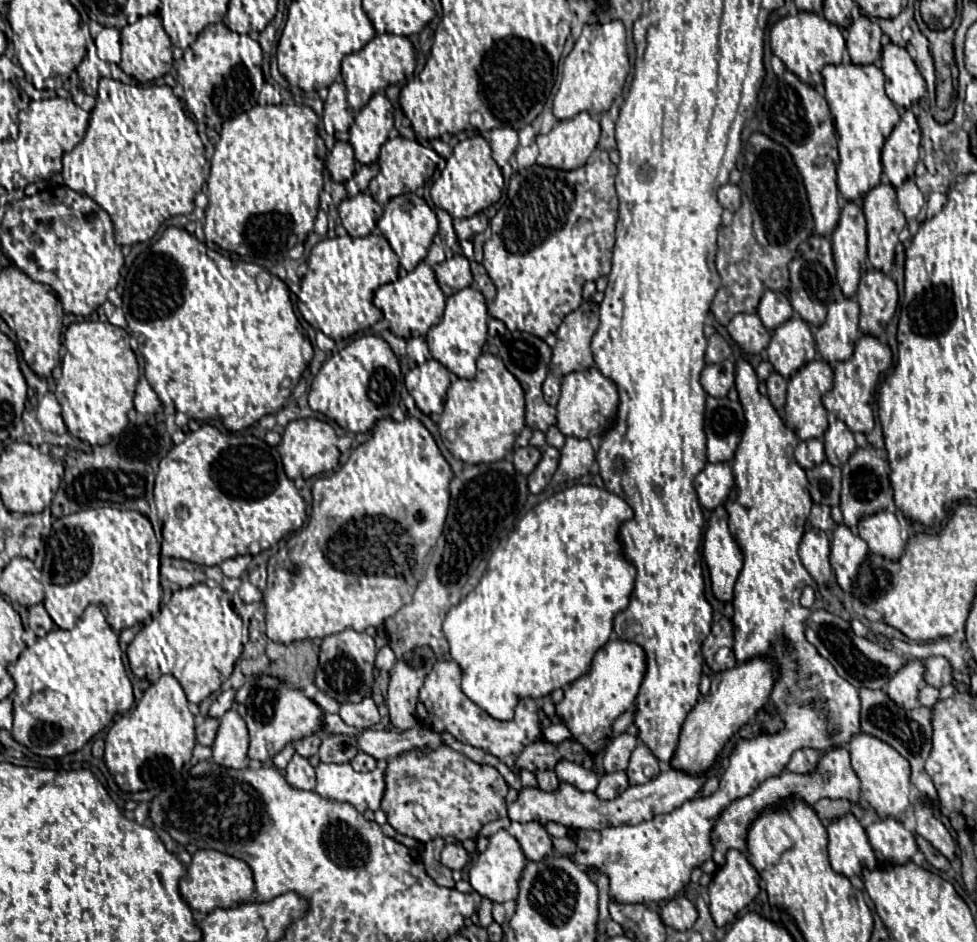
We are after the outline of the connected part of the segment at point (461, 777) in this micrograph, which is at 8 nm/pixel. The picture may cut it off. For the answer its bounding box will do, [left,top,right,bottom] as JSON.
[382,744,509,842]

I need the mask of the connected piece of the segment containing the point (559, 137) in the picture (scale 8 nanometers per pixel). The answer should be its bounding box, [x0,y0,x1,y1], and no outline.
[538,112,600,170]

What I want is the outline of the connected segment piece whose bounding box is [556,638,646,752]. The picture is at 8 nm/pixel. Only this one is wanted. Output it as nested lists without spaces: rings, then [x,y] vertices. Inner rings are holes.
[[[608,640],[592,658],[590,664],[590,672],[580,676],[578,680],[574,680],[572,684],[568,684],[564,688],[564,700],[560,704],[556,704],[556,712],[562,716],[564,724],[570,728],[574,740],[580,740],[580,744],[584,744],[590,752],[602,752],[606,748],[606,738],[610,736],[610,726],[612,722],[632,706],[632,702],[636,700],[636,694],[640,690],[640,684],[644,680],[646,674],[646,654],[644,650],[636,644],[636,642],[628,642],[628,640]]]

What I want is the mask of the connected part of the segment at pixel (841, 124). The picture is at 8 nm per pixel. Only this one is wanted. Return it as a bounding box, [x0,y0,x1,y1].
[824,62,900,202]

